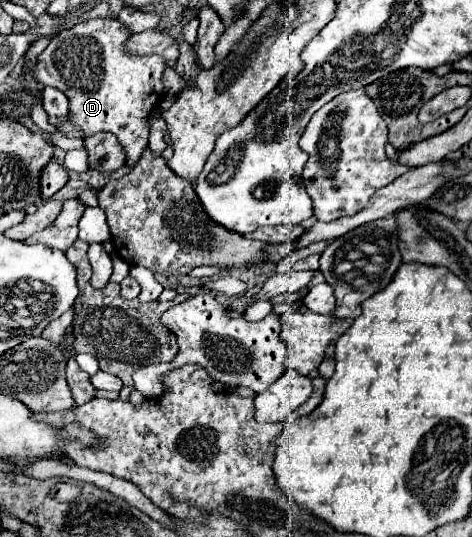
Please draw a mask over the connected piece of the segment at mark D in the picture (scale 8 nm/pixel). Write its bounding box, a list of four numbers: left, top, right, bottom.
[23,18,165,166]

